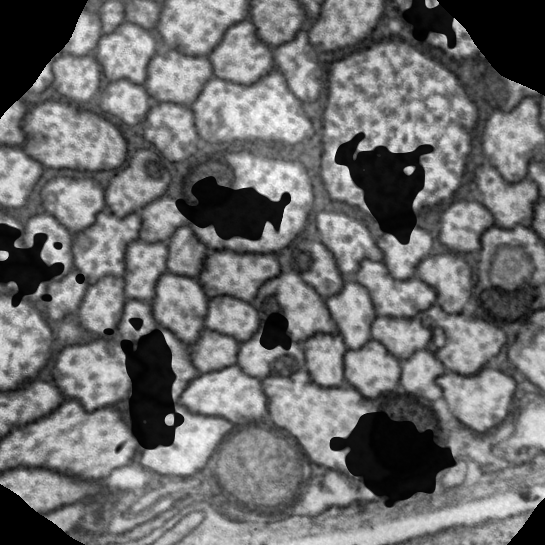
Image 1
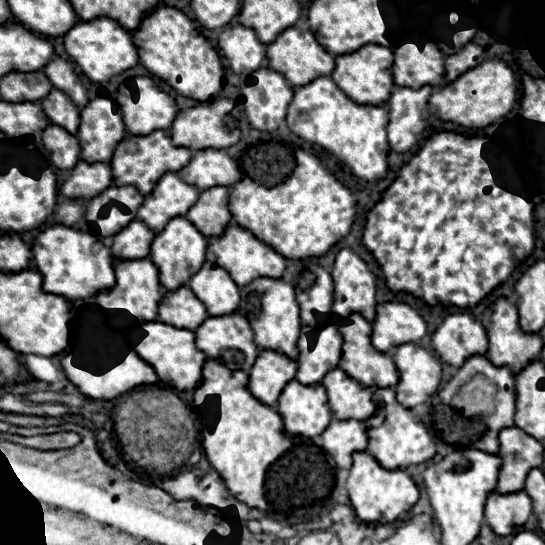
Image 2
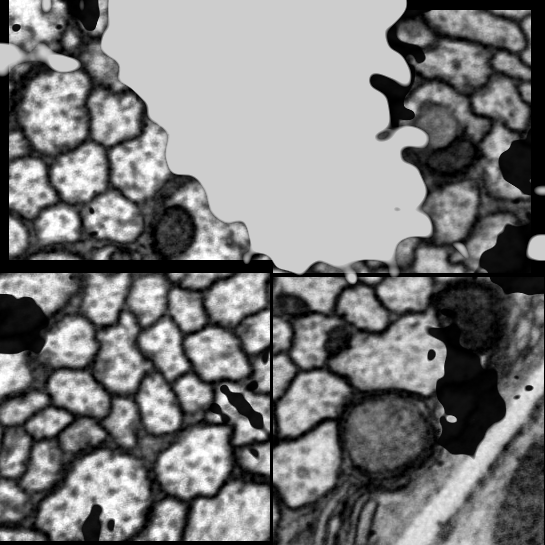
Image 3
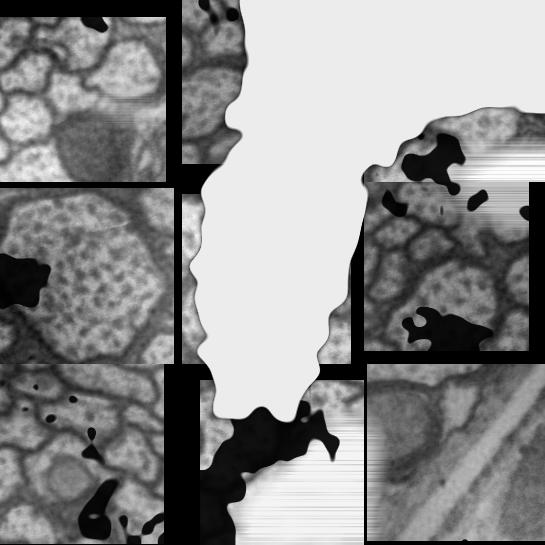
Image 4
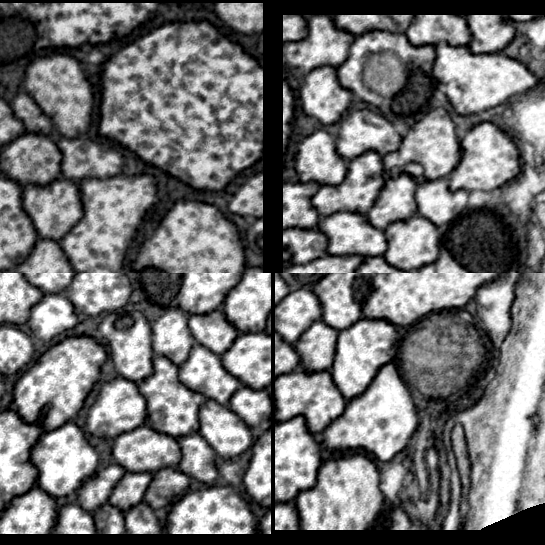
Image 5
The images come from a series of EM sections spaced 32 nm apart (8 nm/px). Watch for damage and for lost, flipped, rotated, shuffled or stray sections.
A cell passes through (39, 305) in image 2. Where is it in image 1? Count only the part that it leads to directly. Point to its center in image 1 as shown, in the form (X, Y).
(71, 441)

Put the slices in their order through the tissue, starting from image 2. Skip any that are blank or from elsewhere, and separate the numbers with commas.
2, 1, 5, 3, 4

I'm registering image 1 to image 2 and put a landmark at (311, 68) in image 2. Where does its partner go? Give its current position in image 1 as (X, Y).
(195, 80)

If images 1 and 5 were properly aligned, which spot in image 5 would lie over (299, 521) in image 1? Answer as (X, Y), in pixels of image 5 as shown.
(509, 344)

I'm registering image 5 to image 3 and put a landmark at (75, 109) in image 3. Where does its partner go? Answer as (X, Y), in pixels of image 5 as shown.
(13, 219)

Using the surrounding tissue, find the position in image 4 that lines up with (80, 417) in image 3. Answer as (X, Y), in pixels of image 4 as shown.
(430, 226)

